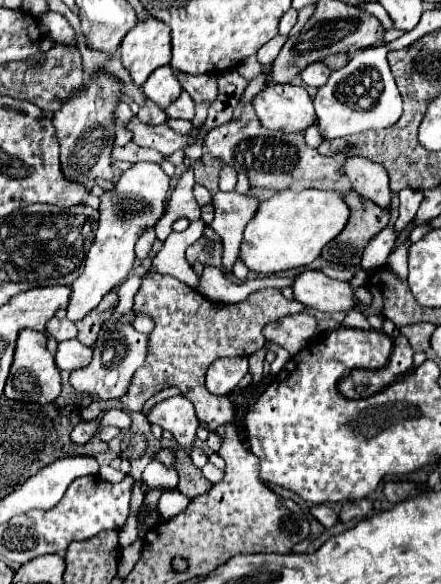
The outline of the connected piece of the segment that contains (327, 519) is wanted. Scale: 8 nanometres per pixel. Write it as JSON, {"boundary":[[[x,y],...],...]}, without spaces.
{"boundary":[[[313,505],[309,513],[323,525],[323,527],[333,527],[337,521],[337,515],[327,507],[327,505]]]}

